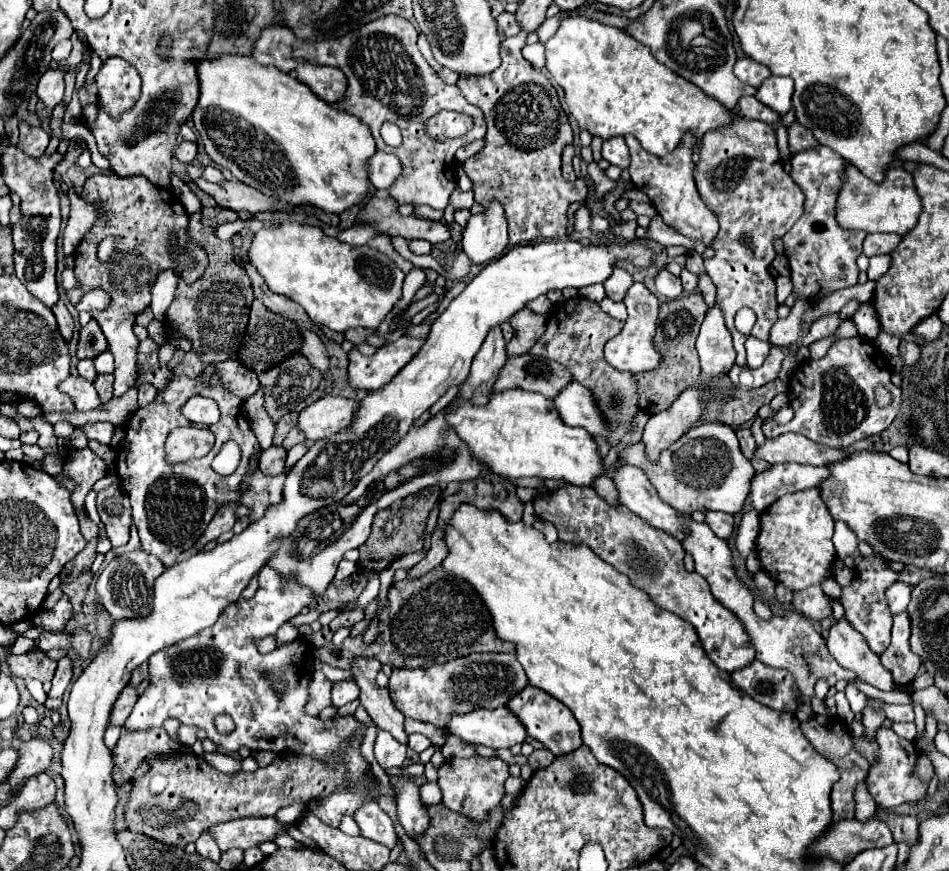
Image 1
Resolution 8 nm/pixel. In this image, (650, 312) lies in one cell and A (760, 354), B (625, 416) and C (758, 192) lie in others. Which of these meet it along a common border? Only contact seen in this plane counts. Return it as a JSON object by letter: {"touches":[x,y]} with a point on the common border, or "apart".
{"A":"apart","B":{"touches":[604,356]},"C":"apart"}

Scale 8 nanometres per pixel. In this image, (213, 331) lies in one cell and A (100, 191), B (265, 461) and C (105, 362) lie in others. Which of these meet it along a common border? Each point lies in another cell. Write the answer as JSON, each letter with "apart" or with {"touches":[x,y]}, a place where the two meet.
{"A":{"touches":[203,250]},"B":"apart","C":"apart"}

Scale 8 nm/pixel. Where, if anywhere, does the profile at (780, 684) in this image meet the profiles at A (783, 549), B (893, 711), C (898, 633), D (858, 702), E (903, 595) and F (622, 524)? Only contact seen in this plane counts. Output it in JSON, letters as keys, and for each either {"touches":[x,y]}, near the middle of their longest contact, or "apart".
{"A":"apart","B":"apart","C":"apart","D":"apart","E":"apart","F":{"touches":[743,667]}}

